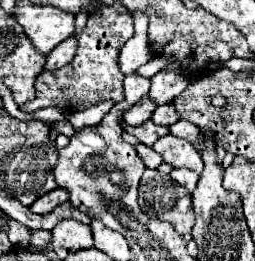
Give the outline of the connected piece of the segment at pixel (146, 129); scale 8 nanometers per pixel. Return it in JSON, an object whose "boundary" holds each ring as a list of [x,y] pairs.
{"boundary":[[[145,121],[143,125],[139,125],[139,127],[135,127],[135,129],[127,129],[131,135],[135,135],[141,143],[145,143],[145,145],[153,145],[159,137],[163,137],[163,135],[167,135],[169,133],[169,127],[161,127],[161,125],[155,125],[153,121]]]}

